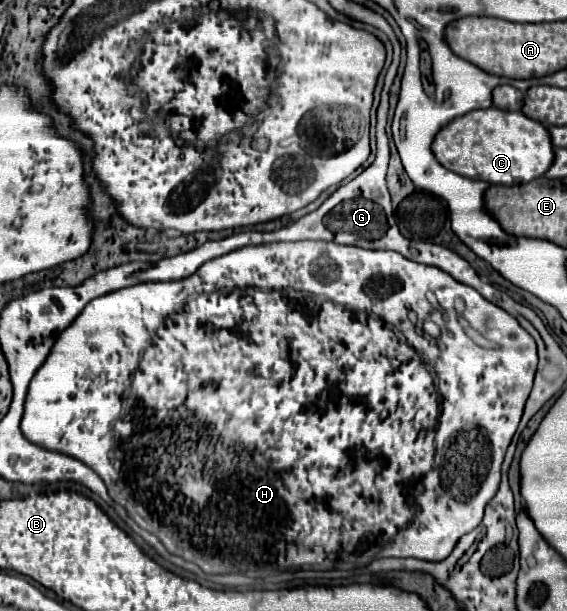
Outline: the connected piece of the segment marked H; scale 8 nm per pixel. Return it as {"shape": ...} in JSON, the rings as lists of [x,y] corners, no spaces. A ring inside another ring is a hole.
{"shape":[[[318,240],[272,242],[272,244],[262,244],[262,246],[242,246],[226,256],[220,256],[200,266],[198,268],[198,294],[190,290],[190,282],[186,280],[142,282],[136,286],[128,286],[128,288],[104,294],[96,298],[94,302],[90,302],[82,310],[82,314],[58,336],[50,356],[40,366],[40,370],[34,374],[30,388],[28,388],[26,404],[24,404],[24,416],[20,422],[20,430],[36,446],[72,456],[84,462],[86,466],[90,466],[104,480],[110,498],[116,504],[124,506],[128,516],[140,528],[154,534],[166,546],[170,554],[176,554],[188,562],[198,564],[206,574],[228,574],[236,570],[242,574],[258,574],[250,578],[266,578],[278,572],[298,570],[304,566],[320,566],[324,570],[332,570],[332,568],[354,570],[360,566],[368,566],[378,556],[380,550],[382,550],[382,558],[420,558],[428,562],[440,562],[442,558],[450,556],[450,550],[454,550],[462,534],[468,534],[482,522],[484,508],[498,490],[500,464],[504,460],[506,448],[522,418],[524,404],[532,390],[536,366],[538,366],[536,342],[518,324],[518,320],[510,316],[506,310],[498,308],[496,304],[484,300],[474,288],[456,282],[450,274],[442,272],[440,268],[412,262],[398,252],[382,252],[382,250],[376,252],[376,250],[356,248],[356,246],[342,246],[334,242],[318,242]],[[384,310],[400,310],[396,311],[398,320],[395,324],[393,323],[393,326],[390,326],[392,323],[386,322],[384,318],[378,318],[378,312],[384,312]],[[410,311],[417,316],[415,326],[419,334],[424,334],[423,321],[432,320],[432,312],[433,321],[441,330],[437,341],[438,358],[434,360],[436,374],[440,378],[438,388],[434,386],[434,378],[426,362],[422,360],[422,356],[408,344],[404,334],[396,334],[396,328],[400,324],[407,326],[404,323],[409,322]],[[459,317],[468,317],[471,327],[469,330],[463,330]],[[430,430],[438,430],[436,438],[430,438]],[[190,458],[198,462],[196,528],[194,528],[194,504],[190,502],[190,498],[186,498],[186,494],[182,494],[182,486],[186,486],[186,482],[178,482],[178,470],[186,474],[186,470],[190,470]],[[422,474],[426,474],[424,488],[422,488]],[[404,526],[406,530],[398,534],[398,530]]]}

